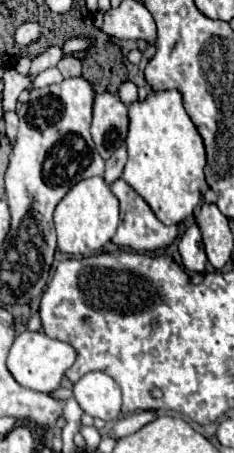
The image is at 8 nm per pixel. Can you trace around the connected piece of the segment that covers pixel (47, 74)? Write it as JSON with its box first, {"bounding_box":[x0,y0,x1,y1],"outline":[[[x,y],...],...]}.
{"bounding_box":[34,67,62,87],"outline":[[[56,67],[52,69],[46,69],[42,71],[36,79],[34,79],[34,87],[48,87],[48,85],[54,85],[54,83],[60,83],[62,81],[62,75]]]}

